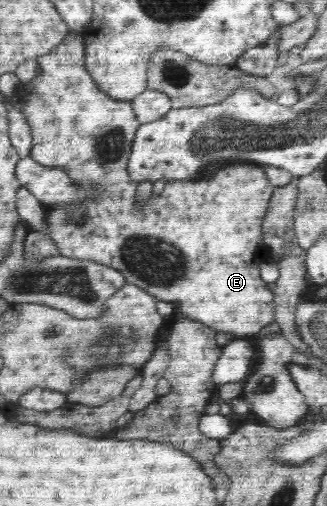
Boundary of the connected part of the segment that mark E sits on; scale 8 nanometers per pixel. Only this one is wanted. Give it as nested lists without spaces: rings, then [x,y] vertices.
[[[68,34],[53,51],[49,51],[49,53],[36,58],[39,73],[35,75],[29,83],[20,84],[16,92],[19,100],[25,100],[23,114],[31,128],[31,137],[33,138],[33,147],[31,147],[30,157],[45,167],[59,167],[65,170],[65,172],[69,174],[69,181],[75,182],[77,186],[83,186],[85,188],[89,186],[89,188],[93,188],[93,190],[97,192],[97,195],[95,195],[93,199],[77,201],[77,203],[59,205],[59,207],[48,209],[48,213],[45,215],[45,220],[47,220],[48,225],[48,235],[55,241],[61,256],[73,259],[91,260],[107,267],[112,267],[125,276],[127,283],[136,285],[136,287],[147,291],[150,295],[153,295],[153,298],[157,299],[157,301],[172,304],[177,303],[177,305],[179,305],[179,311],[181,311],[186,318],[201,322],[215,332],[230,333],[232,338],[242,340],[251,339],[251,341],[257,345],[257,359],[259,359],[259,365],[257,365],[255,374],[251,375],[251,377],[247,377],[245,389],[243,389],[243,398],[251,403],[250,414],[260,423],[268,425],[269,427],[278,427],[281,429],[283,427],[297,426],[305,418],[305,415],[308,415],[311,411],[311,407],[306,402],[305,396],[298,390],[296,383],[289,373],[288,368],[289,365],[292,364],[296,349],[282,334],[280,325],[276,320],[275,297],[273,296],[273,292],[267,288],[267,283],[265,283],[260,276],[260,266],[264,262],[271,261],[272,251],[267,249],[264,245],[262,226],[267,207],[269,207],[269,201],[276,187],[269,181],[261,165],[251,164],[250,162],[230,162],[229,164],[224,164],[223,167],[217,168],[217,171],[213,175],[204,175],[204,173],[202,173],[193,179],[185,179],[183,181],[175,181],[173,179],[173,181],[169,181],[165,184],[162,192],[156,198],[151,198],[152,196],[150,196],[147,201],[145,201],[145,205],[138,205],[138,203],[136,203],[136,189],[138,188],[138,183],[129,177],[127,162],[136,131],[140,126],[139,120],[137,120],[137,115],[135,115],[133,111],[130,100],[116,100],[100,90],[100,87],[93,81],[93,78],[86,70],[84,53],[85,44],[83,36]]]

